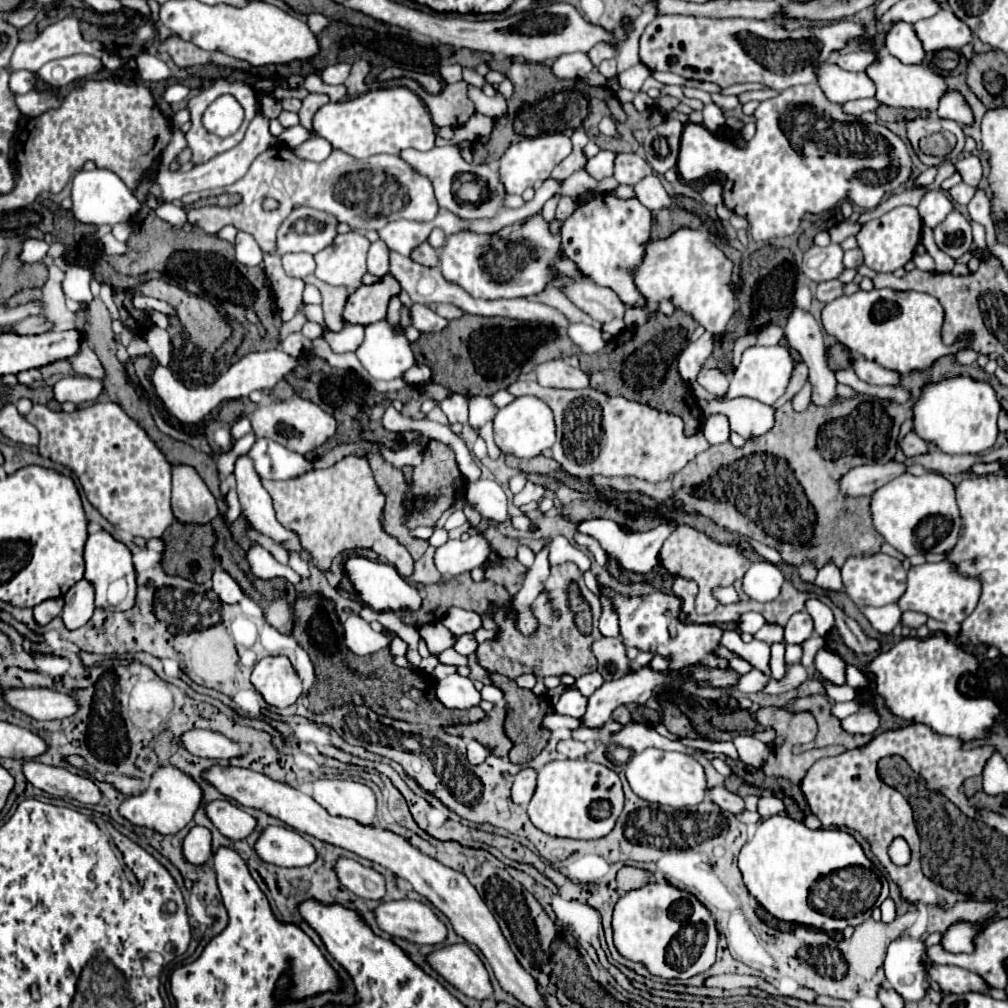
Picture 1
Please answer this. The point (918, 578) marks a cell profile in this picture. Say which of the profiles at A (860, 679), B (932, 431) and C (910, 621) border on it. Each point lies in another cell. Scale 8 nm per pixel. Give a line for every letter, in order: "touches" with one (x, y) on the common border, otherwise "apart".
A: apart
B: apart
C: touches (916, 612)

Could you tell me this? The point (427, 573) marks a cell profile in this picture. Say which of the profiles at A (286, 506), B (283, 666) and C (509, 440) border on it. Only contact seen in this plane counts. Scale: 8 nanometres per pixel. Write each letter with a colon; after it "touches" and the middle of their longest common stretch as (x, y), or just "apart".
A: touches (413, 569)
B: apart
C: apart

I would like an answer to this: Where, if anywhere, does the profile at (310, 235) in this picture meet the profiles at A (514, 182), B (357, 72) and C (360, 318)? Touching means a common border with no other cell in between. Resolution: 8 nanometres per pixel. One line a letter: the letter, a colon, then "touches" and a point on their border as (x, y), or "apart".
A: apart
B: apart
C: apart

